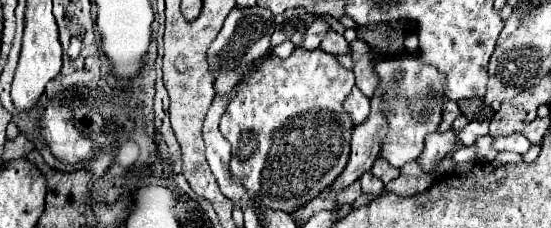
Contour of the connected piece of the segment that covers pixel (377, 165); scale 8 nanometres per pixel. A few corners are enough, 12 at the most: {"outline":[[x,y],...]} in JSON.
{"outline":[[378,158],[370,170],[384,184],[398,178],[398,168]]}

